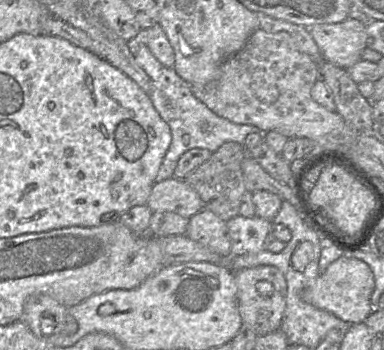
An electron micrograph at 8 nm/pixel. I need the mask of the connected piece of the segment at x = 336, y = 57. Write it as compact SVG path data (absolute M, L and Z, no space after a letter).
M352 17L340 23L316 24L309 31L324 60L343 69L361 60L362 52L367 48L366 26Z

